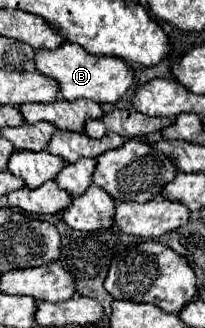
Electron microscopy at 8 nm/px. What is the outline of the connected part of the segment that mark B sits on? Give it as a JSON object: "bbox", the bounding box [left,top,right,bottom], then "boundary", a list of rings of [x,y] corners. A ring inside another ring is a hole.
{"bbox":[35,41,135,103],"boundary":[[[65,41],[61,47],[57,47],[53,51],[47,51],[47,49],[37,51],[35,61],[37,61],[39,73],[59,81],[61,95],[65,101],[75,101],[75,99],[87,97],[97,103],[115,103],[133,87],[133,81],[135,81],[135,73],[125,59],[113,59],[113,57],[105,57],[105,55],[101,55],[101,59],[97,59],[97,55],[89,55],[87,51],[83,51],[81,47],[77,47],[75,43],[69,43],[69,41]]]}

